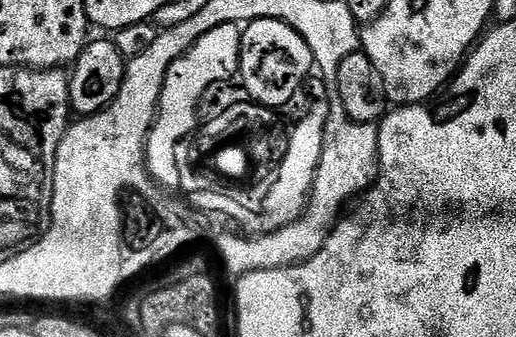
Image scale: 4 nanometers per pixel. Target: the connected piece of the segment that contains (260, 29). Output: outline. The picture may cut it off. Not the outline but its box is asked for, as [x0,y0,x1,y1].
[242,19,315,110]

